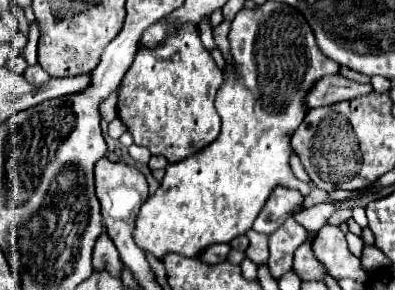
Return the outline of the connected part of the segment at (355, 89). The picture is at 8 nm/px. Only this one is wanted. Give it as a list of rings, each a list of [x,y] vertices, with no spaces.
[[[339,74],[335,76],[325,76],[321,80],[317,80],[311,90],[305,96],[305,108],[319,108],[319,106],[327,106],[327,104],[335,104],[347,98],[355,98],[361,94],[369,94],[373,92],[371,84],[357,84],[353,80],[347,80]]]

